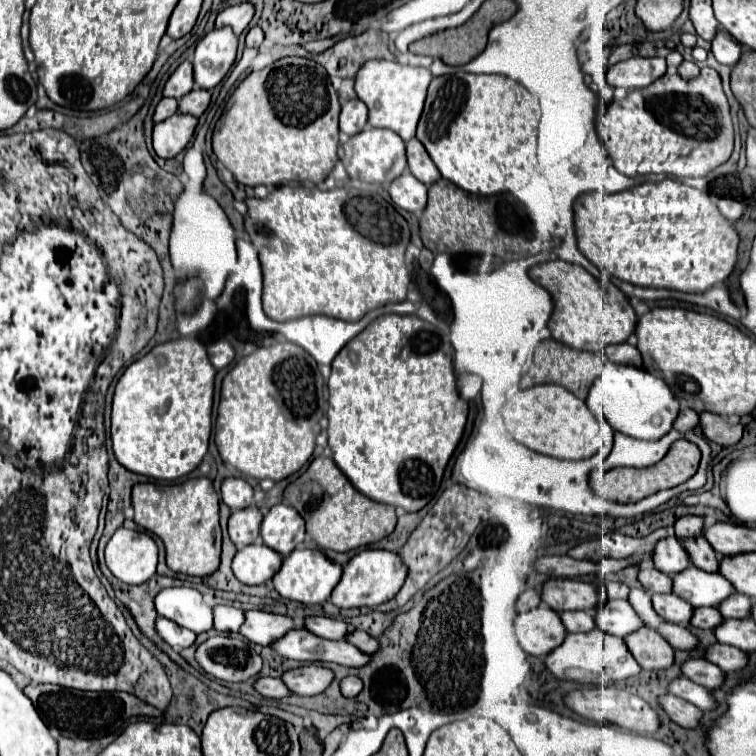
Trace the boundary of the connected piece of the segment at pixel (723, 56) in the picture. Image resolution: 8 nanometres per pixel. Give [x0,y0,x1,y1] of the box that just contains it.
[711,26,741,66]

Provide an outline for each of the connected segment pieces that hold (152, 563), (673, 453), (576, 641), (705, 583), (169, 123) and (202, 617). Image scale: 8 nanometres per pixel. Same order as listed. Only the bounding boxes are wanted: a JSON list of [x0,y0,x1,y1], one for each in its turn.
[[105,528,157,584],[589,440,699,502],[545,628,641,684],[673,566,733,606],[153,114,197,158],[155,588,213,634]]

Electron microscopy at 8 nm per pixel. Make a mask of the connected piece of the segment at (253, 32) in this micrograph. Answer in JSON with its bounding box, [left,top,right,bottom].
[245,26,263,48]

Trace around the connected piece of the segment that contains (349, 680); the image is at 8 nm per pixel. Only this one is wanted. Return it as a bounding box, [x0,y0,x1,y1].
[341,676,363,698]

